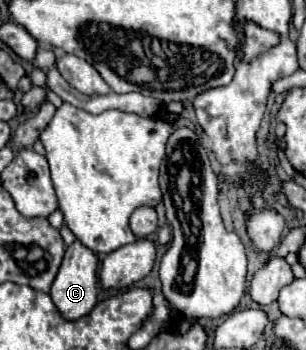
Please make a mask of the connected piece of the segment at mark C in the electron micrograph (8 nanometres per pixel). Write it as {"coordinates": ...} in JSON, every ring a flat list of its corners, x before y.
{"coordinates":[[75,240,67,250,65,250,65,258,63,264,57,272,57,278,51,286,51,300,57,306,57,310,61,312,61,316,69,322,75,322,83,316,87,316,95,304,97,304,97,294,99,294,99,286,97,286,97,256,85,248,79,240]]}

